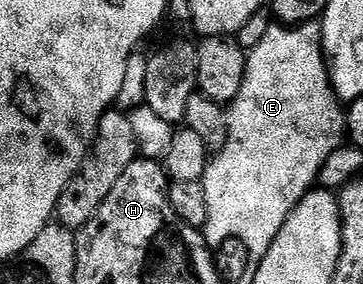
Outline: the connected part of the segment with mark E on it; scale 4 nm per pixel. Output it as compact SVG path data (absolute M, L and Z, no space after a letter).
M318 20L306 21L304 25L292 25L290 27L282 23L273 23L269 31L265 31L265 39L257 43L255 49L250 50L247 59L245 79L241 83L241 91L234 101L230 102L228 112L228 141L222 150L216 152L207 162L207 170L203 172L203 190L205 191L205 203L207 204L207 224L205 236L208 246L218 247L225 241L232 239L240 241L249 251L249 259L252 263L262 261L267 249L277 239L285 219L290 215L297 203L318 182L322 165L329 159L329 155L335 149L342 146L345 141L345 109L338 97L335 96L335 88L331 86L331 74L327 71L327 58L323 55L323 31Z

